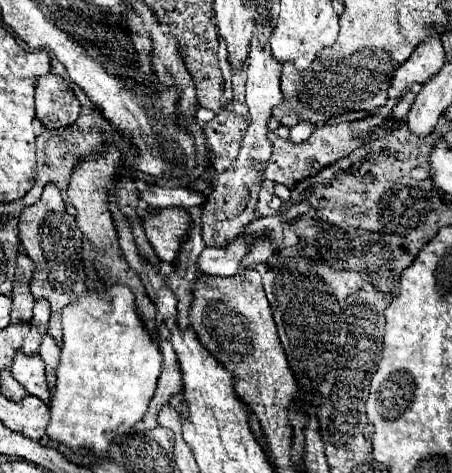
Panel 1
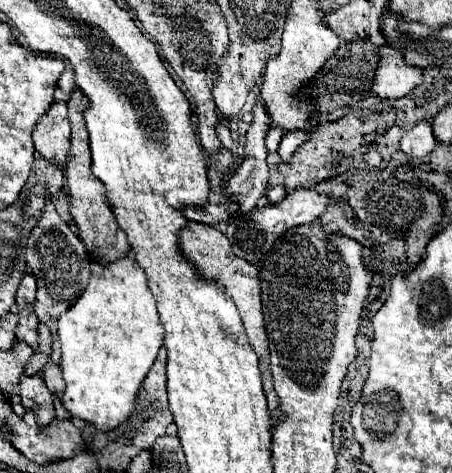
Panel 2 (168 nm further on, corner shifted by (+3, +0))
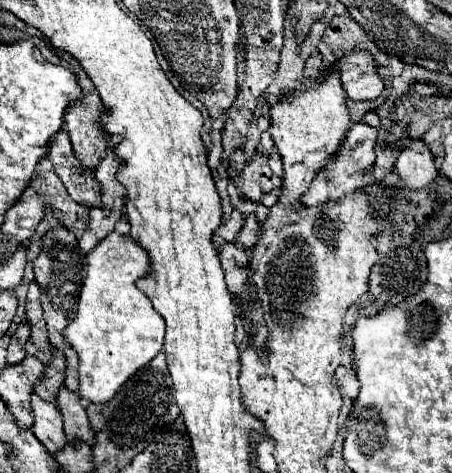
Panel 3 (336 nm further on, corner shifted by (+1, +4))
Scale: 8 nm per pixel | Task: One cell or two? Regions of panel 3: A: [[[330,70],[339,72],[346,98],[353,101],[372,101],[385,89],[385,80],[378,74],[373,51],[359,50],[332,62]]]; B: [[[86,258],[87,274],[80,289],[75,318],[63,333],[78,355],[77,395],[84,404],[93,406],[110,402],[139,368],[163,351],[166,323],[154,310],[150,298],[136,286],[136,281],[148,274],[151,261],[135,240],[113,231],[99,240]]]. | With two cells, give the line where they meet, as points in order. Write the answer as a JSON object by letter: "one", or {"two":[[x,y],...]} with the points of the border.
{"A":"one","B":"one"}

